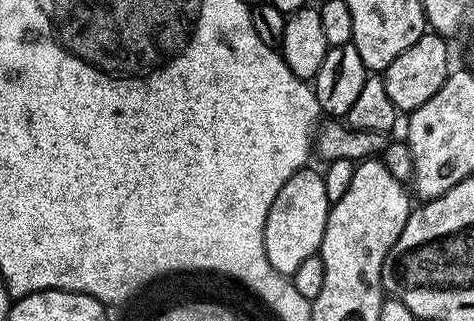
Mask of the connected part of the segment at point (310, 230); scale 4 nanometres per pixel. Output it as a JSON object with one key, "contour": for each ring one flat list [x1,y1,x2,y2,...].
{"contour":[[305,168,294,172,278,196,274,196,274,204,270,204,270,212,266,216,264,229,264,247,266,260,279,274,291,276,302,264,302,260,310,260,310,256,318,253,322,244,322,232,326,232,328,207,330,205,326,196,324,175,319,169]]}

